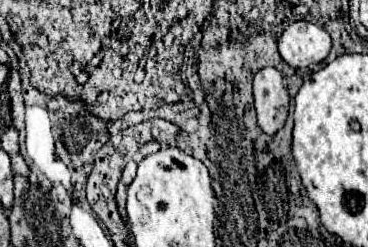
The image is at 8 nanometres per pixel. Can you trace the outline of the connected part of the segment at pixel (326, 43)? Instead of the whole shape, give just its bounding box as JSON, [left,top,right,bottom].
[278,20,332,68]

